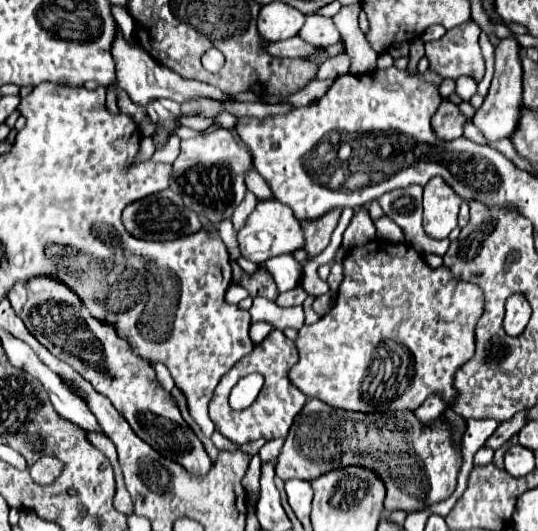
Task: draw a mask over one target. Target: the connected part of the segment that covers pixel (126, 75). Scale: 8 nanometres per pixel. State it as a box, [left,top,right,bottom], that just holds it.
[113,31,229,105]

